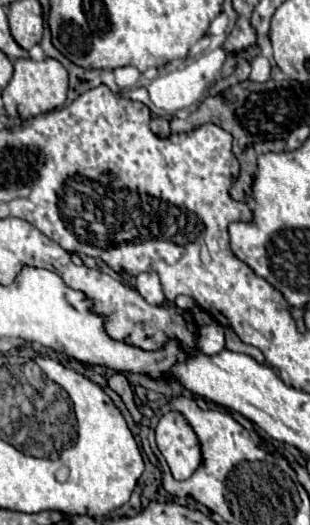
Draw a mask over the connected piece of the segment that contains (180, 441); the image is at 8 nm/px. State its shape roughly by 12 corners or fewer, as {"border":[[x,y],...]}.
{"border":[[166,413],[156,443],[174,479],[202,461],[198,437],[180,413]]}

